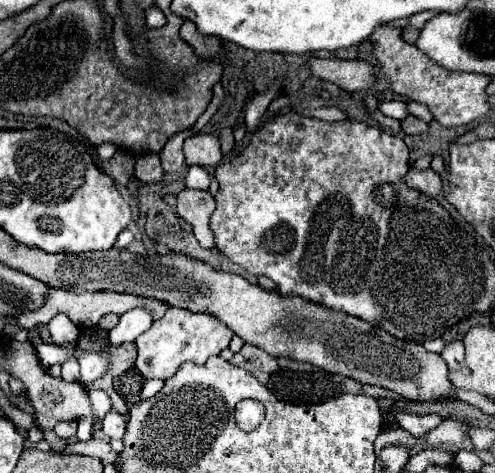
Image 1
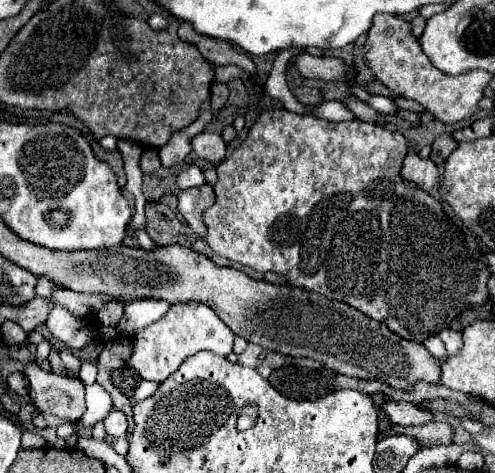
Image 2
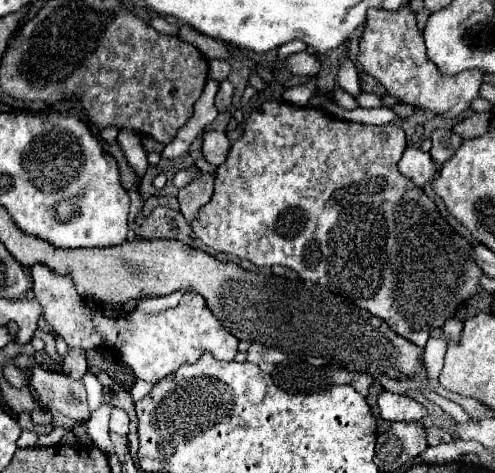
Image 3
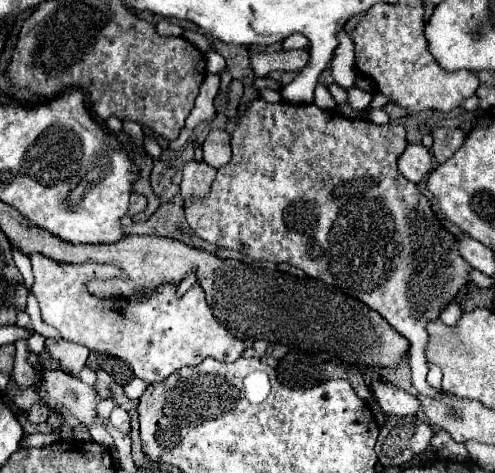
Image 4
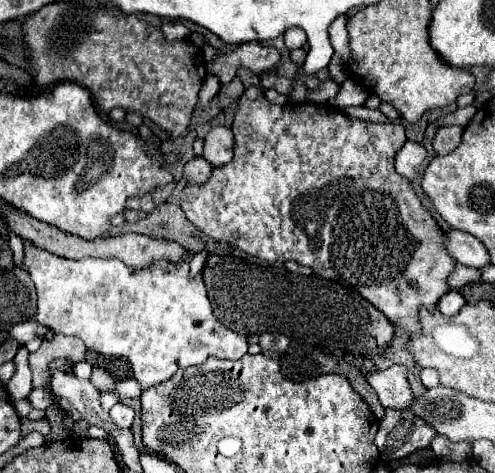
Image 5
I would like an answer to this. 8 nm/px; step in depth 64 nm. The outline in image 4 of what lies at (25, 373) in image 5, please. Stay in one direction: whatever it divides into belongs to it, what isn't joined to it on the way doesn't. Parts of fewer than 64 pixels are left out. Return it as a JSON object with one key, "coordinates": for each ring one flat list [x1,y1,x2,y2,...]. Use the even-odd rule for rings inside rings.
{"coordinates":[[26,338,18,340,14,346,16,346,16,360,14,360,14,376,12,378,20,388,28,388,34,384,34,368,26,362,26,356,28,356]]}

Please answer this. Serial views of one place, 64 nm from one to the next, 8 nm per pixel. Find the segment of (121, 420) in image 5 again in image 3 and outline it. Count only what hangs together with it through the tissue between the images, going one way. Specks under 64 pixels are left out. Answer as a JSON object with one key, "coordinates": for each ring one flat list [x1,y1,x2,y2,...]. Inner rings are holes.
{"coordinates":[[114,408,110,414,110,432,116,432,120,436,126,436,128,432,128,414,120,408]]}

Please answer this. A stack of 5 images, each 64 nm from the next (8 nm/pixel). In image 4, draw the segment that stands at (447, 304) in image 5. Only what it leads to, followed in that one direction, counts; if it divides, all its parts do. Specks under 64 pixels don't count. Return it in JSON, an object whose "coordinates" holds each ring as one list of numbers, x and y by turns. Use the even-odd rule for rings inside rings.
{"coordinates":[[452,302,452,304,448,304,446,310,440,314,440,320,442,320,444,324,448,324,448,326,454,328,454,324,458,324,458,320,460,320,460,314,462,314,462,312,460,312,458,304]]}

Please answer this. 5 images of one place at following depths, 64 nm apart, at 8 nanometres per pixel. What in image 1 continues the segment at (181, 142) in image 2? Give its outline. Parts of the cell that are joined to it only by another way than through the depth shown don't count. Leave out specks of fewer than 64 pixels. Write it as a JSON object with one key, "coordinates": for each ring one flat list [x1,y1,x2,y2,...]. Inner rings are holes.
{"coordinates":[[190,130,180,132,180,134,174,134,174,136,166,142,166,146,164,146,164,154,160,154,164,172,176,172,178,168,182,168,182,164,184,164,182,144,184,144,184,140,186,140,188,136,192,136]]}

